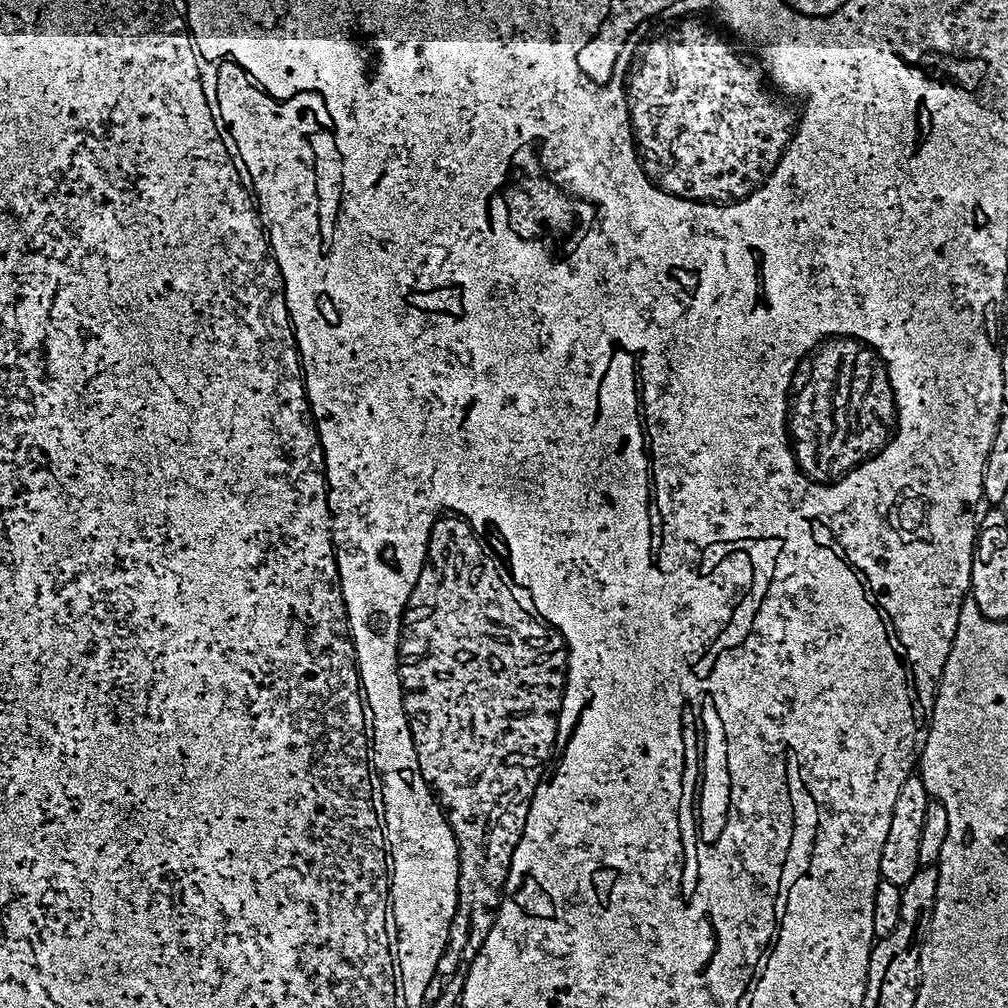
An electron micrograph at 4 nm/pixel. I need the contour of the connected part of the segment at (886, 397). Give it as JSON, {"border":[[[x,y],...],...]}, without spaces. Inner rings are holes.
{"border":[[[824,332],[812,348],[804,348],[800,356],[796,356],[796,364],[792,367],[792,376],[788,376],[788,388],[784,388],[784,448],[788,448],[788,456],[792,456],[792,465],[795,466],[797,474],[804,476],[808,484],[816,488],[836,488],[836,484],[844,484],[852,472],[860,472],[864,464],[872,464],[896,444],[900,432],[900,400],[896,400],[896,384],[892,384],[892,368],[888,360],[884,360],[884,352],[872,344],[872,340],[864,340],[864,336],[856,336],[853,332]]]}

